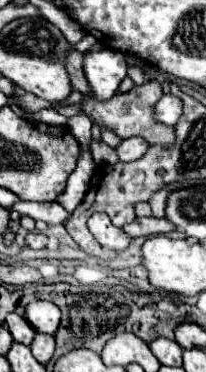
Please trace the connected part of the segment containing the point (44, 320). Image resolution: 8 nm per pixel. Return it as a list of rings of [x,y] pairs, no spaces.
[[[34,300],[26,306],[26,320],[34,326],[36,332],[54,334],[60,324],[60,310],[54,306],[54,302]]]

